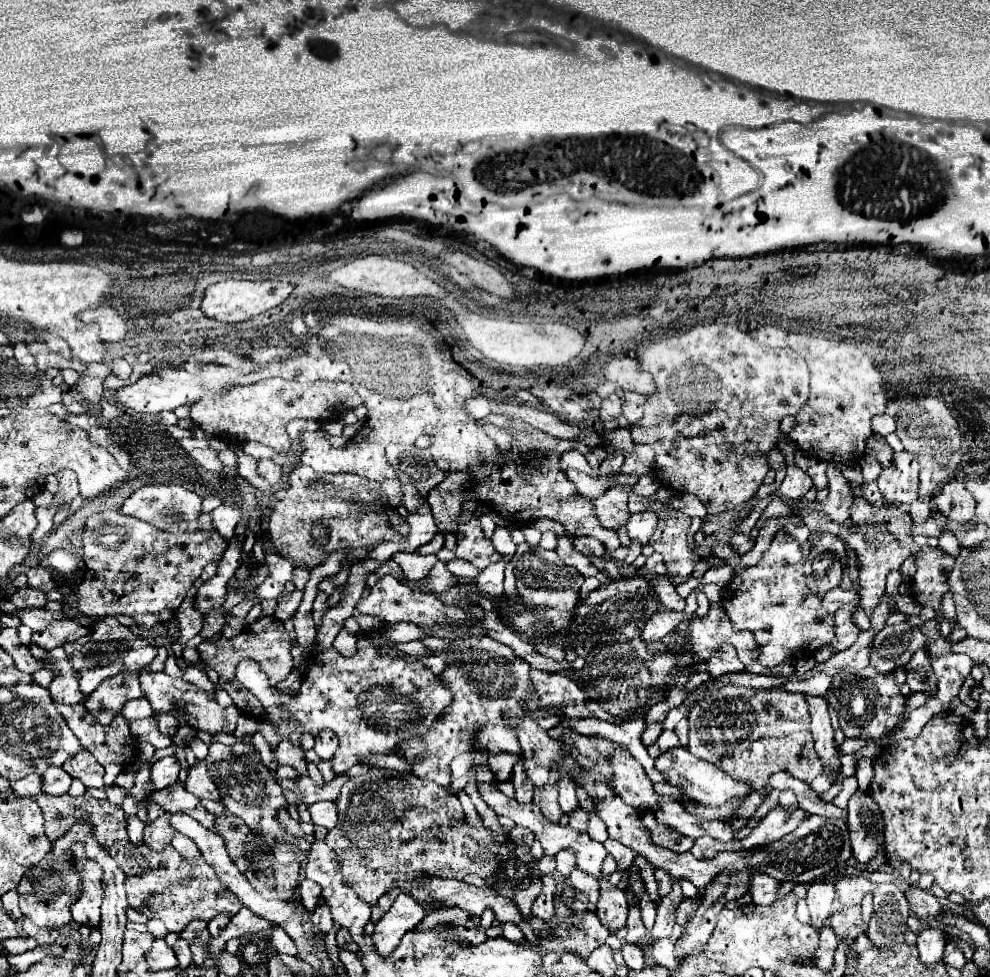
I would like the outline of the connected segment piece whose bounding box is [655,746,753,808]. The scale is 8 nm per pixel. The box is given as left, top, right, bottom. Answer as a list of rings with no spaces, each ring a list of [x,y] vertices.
[[[671,748],[669,752],[665,752],[663,756],[659,756],[655,760],[655,768],[665,776],[667,782],[671,782],[673,786],[681,786],[687,796],[693,800],[693,802],[699,802],[699,804],[713,804],[713,806],[721,806],[729,800],[737,800],[737,806],[739,808],[745,798],[753,792],[749,790],[749,786],[745,782],[739,782],[739,780],[733,780],[731,776],[727,776],[723,770],[719,770],[717,766],[709,764],[709,762],[701,762],[697,760],[687,748]]]

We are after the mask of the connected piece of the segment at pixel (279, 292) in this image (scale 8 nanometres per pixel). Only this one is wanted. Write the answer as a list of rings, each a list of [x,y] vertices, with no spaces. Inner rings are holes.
[[[221,280],[205,290],[201,310],[203,316],[219,320],[219,322],[245,322],[265,310],[271,310],[285,302],[285,298],[291,294],[293,286],[279,282],[279,280],[265,280],[265,282],[247,282],[247,280]]]

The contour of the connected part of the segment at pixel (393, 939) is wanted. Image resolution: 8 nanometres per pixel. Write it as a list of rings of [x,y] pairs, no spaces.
[[[399,894],[393,906],[375,924],[375,932],[371,938],[375,942],[377,952],[381,956],[389,956],[397,948],[403,934],[417,928],[425,916],[427,912],[419,902],[415,902],[407,894]]]

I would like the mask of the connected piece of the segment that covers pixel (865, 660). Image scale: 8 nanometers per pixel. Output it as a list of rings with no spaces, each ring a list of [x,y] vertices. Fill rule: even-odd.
[[[867,630],[867,632],[861,632],[857,642],[839,652],[839,654],[833,654],[829,660],[821,662],[821,664],[815,664],[813,672],[809,675],[801,676],[800,679],[808,679],[813,677],[819,672],[825,672],[827,676],[845,676],[845,674],[857,674],[859,670],[867,668],[869,666],[869,650],[871,650],[871,638],[875,636],[873,630]]]

